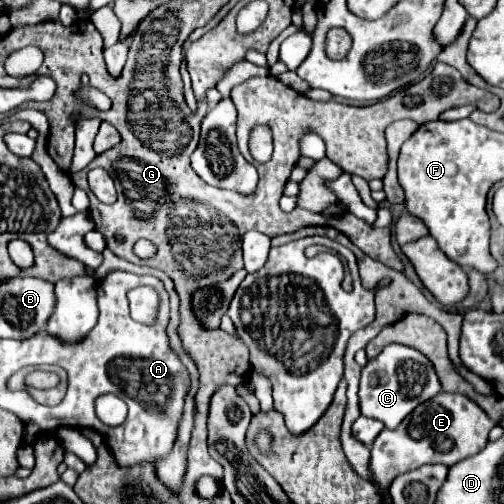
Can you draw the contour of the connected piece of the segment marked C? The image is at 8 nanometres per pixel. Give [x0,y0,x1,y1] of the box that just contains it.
[359,344,441,428]

